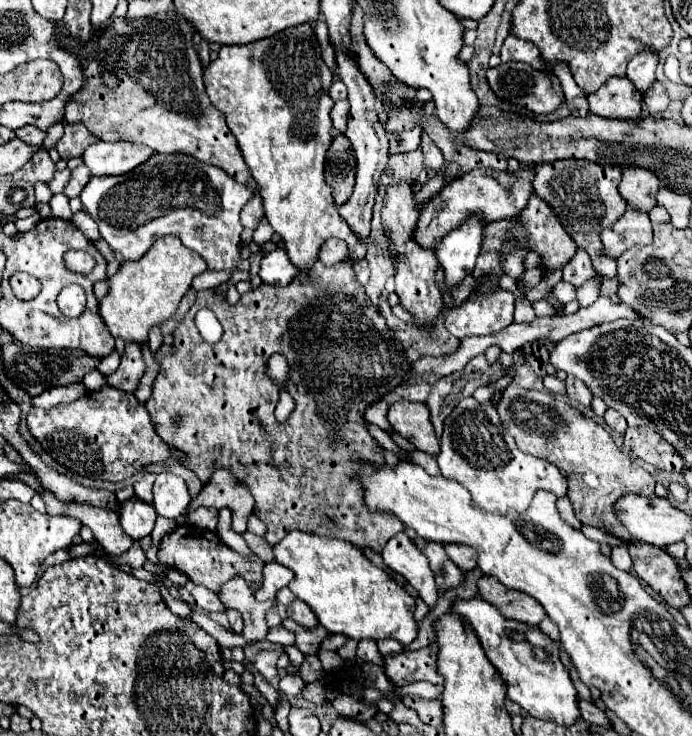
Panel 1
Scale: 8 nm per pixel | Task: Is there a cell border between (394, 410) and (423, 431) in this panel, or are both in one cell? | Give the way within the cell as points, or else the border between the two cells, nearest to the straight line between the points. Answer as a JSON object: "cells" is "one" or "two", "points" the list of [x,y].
{"cells":"one","points":[[410,419]]}

